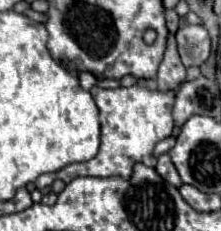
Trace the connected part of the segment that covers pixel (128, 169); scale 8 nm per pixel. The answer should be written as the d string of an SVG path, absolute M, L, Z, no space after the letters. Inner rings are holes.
M139 85L133 87L119 87L119 89L99 89L93 87L89 91L101 115L101 147L99 153L83 163L71 163L55 173L45 173L35 181L37 189L51 185L55 179L69 183L75 177L123 177L129 179L133 173L135 163L145 163L147 167L155 167L153 147L171 135L173 131L173 91L149 91Z

